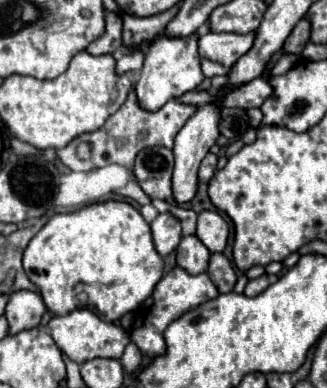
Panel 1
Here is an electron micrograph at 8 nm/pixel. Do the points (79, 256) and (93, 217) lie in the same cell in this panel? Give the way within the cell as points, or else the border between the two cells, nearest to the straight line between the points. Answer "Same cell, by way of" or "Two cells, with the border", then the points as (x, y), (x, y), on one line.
Same cell, by way of (91, 239)

